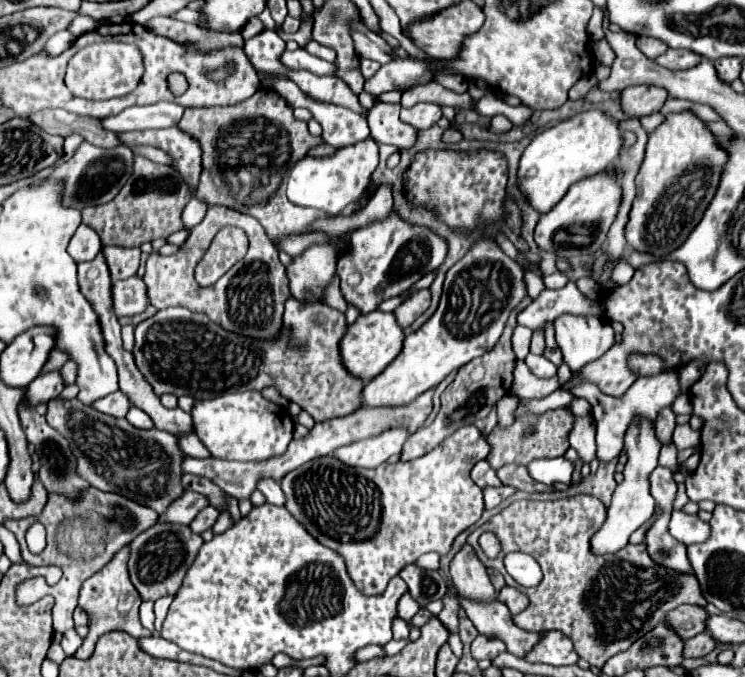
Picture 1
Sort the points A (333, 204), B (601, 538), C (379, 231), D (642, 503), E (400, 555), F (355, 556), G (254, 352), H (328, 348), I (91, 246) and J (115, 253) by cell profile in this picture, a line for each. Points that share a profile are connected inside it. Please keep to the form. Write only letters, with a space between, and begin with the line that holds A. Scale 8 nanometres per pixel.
A
B D
C
E F
G H
I
J

